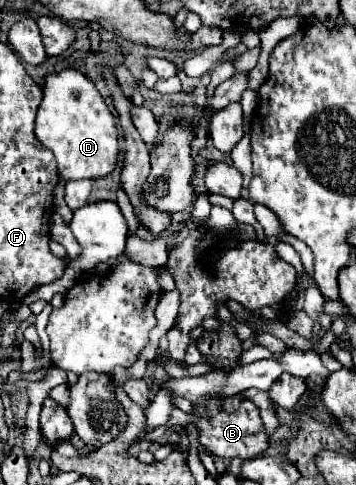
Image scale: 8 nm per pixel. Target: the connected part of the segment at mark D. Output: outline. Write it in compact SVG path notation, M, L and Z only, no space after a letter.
M76 69L50 73L44 85L44 99L36 117L36 139L56 155L62 179L98 179L116 169L118 129L104 97L96 85Z

